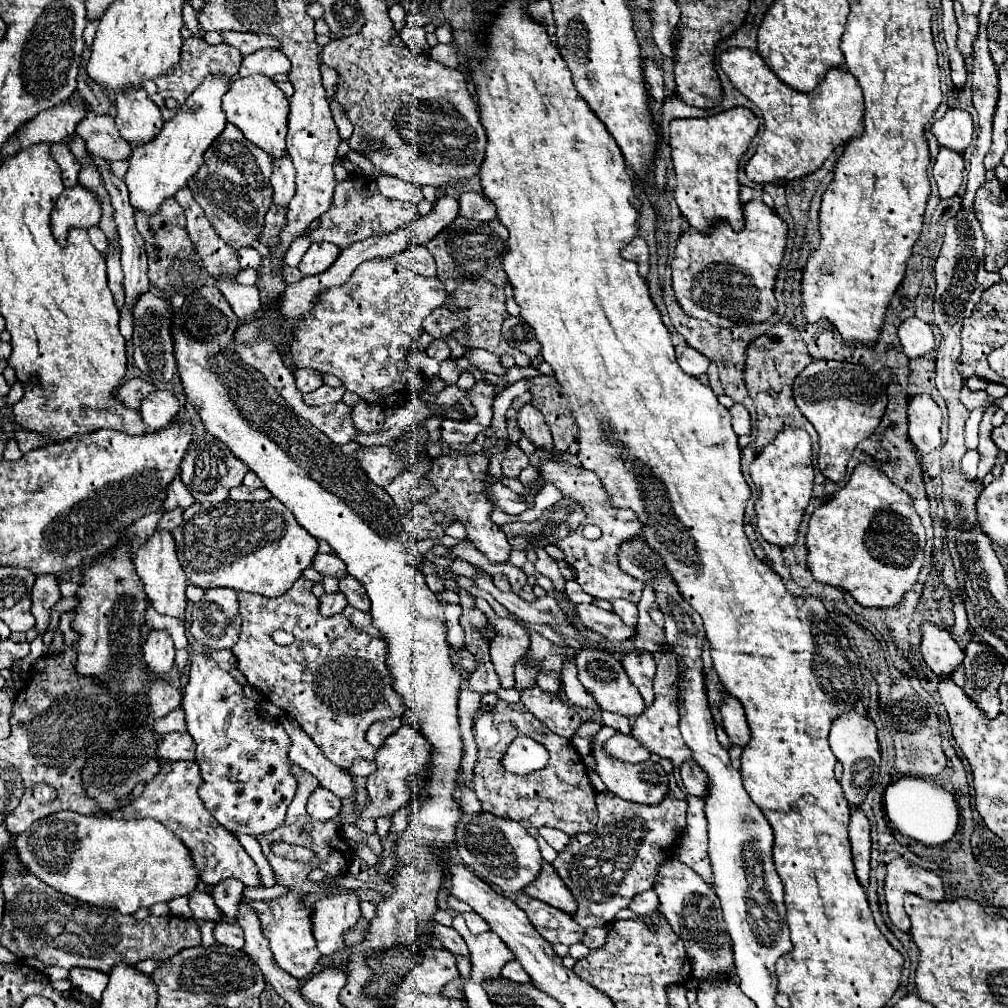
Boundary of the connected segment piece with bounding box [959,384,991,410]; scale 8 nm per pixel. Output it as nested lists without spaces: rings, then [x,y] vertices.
[[[963,384],[963,388],[961,388],[959,400],[965,404],[967,410],[975,410],[977,406],[985,406],[985,408],[991,406],[991,404],[987,402],[987,394],[985,394],[985,392],[971,392],[965,384]]]

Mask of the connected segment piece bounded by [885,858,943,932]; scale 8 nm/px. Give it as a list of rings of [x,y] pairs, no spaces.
[[[901,858],[899,860],[893,860],[889,866],[887,866],[887,878],[885,878],[885,898],[887,898],[887,908],[889,908],[889,918],[891,922],[903,930],[903,932],[909,932],[909,920],[907,920],[907,914],[903,910],[903,896],[911,892],[911,894],[919,894],[921,898],[929,900],[929,902],[941,902],[943,900],[943,882],[937,874],[933,874],[931,870],[923,870],[919,866],[909,866],[905,864]]]

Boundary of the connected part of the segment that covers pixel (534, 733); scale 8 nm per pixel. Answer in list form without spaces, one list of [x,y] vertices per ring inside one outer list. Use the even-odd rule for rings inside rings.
[[[497,700],[491,710],[477,710],[473,716],[473,736],[479,752],[473,770],[473,790],[483,812],[515,820],[525,828],[557,828],[569,836],[593,830],[597,824],[595,790],[589,786],[583,760],[579,754],[575,754],[575,748],[569,740],[549,732],[549,728],[543,726],[531,712],[527,712],[521,702],[511,704]],[[517,736],[529,736],[541,744],[551,744],[551,762],[545,768],[525,776],[503,770],[503,754]]]

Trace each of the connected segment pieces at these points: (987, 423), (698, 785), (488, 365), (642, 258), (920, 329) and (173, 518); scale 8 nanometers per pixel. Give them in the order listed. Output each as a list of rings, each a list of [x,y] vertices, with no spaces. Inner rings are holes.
[[[983,416],[983,420],[981,420],[981,430],[979,430],[979,454],[981,454],[981,460],[979,460],[979,472],[977,472],[977,480],[983,480],[989,472],[991,472],[991,468],[993,468],[993,464],[995,464],[995,458],[997,458],[997,446],[993,444],[993,440],[991,440],[991,430],[993,430],[993,426],[991,426],[991,416]]]
[[[693,758],[685,764],[681,764],[681,780],[683,780],[683,786],[689,794],[705,798],[707,788],[709,788],[707,774],[697,766],[697,762]]]
[[[471,348],[461,358],[457,358],[455,362],[457,362],[459,372],[467,372],[469,368],[477,368],[481,372],[493,372],[493,374],[499,374],[499,376],[505,374],[505,368],[499,364],[499,358],[491,352],[487,352],[487,350]]]
[[[635,236],[633,242],[623,246],[621,254],[623,254],[623,258],[633,258],[639,264],[639,274],[643,278],[647,276],[647,272],[649,272],[649,250],[647,250],[647,242],[641,236]]]
[[[917,316],[903,320],[897,330],[897,336],[899,336],[899,342],[901,342],[907,358],[925,356],[927,352],[933,350],[933,344],[935,344],[931,326],[923,320],[919,320]]]
[[[169,510],[159,520],[157,528],[161,528],[161,530],[173,530],[173,528],[177,528],[181,524],[181,518],[183,518],[183,510]]]

